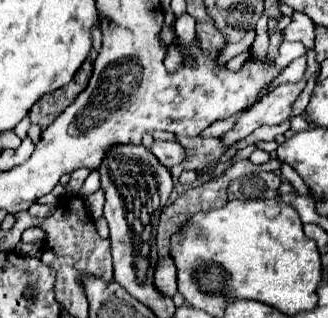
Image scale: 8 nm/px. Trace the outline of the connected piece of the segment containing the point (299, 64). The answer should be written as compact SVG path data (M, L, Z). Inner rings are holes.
M305 56L297 58L291 66L287 66L287 68L279 74L279 78L277 78L269 88L279 86L279 82L299 82L299 80L303 78L303 74L305 74Z

